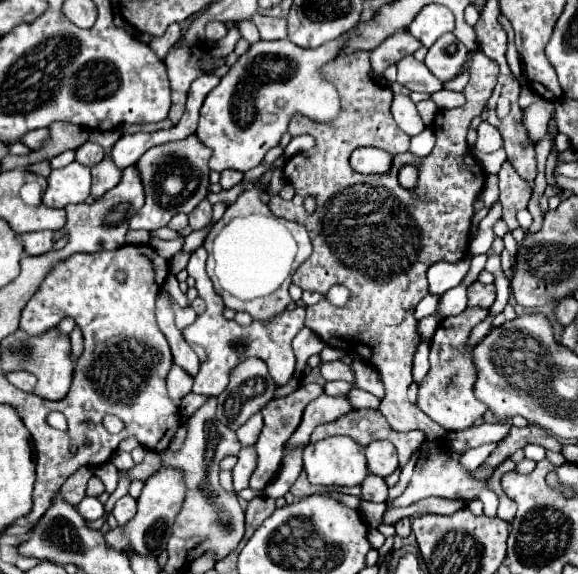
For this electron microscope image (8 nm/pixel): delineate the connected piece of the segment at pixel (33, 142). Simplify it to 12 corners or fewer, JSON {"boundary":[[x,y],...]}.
{"boundary":[[48,129],[26,133],[20,143],[28,149],[40,149],[50,137]]}

